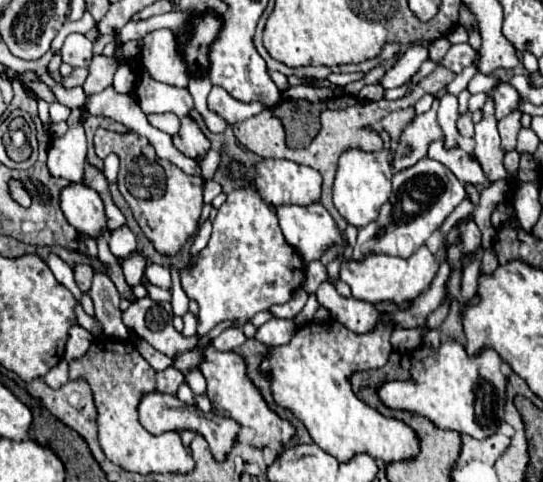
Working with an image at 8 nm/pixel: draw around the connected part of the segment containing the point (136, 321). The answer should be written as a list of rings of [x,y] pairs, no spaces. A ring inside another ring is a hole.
[[[142,298],[134,302],[126,312],[122,312],[122,320],[140,338],[144,338],[156,350],[164,352],[170,358],[174,358],[176,352],[186,352],[198,346],[198,336],[184,338],[174,330],[170,304],[156,304],[150,298]]]

